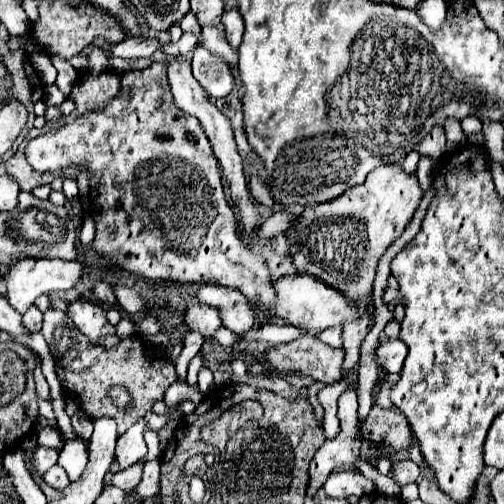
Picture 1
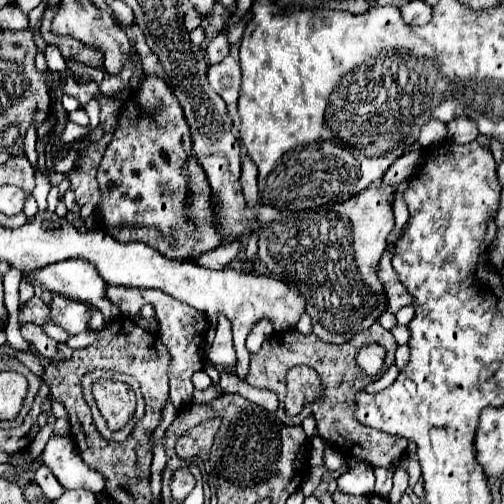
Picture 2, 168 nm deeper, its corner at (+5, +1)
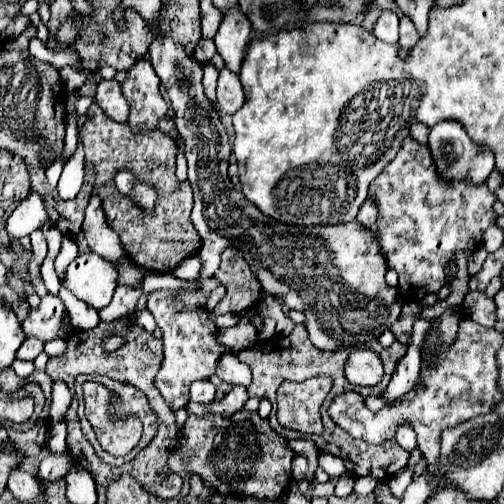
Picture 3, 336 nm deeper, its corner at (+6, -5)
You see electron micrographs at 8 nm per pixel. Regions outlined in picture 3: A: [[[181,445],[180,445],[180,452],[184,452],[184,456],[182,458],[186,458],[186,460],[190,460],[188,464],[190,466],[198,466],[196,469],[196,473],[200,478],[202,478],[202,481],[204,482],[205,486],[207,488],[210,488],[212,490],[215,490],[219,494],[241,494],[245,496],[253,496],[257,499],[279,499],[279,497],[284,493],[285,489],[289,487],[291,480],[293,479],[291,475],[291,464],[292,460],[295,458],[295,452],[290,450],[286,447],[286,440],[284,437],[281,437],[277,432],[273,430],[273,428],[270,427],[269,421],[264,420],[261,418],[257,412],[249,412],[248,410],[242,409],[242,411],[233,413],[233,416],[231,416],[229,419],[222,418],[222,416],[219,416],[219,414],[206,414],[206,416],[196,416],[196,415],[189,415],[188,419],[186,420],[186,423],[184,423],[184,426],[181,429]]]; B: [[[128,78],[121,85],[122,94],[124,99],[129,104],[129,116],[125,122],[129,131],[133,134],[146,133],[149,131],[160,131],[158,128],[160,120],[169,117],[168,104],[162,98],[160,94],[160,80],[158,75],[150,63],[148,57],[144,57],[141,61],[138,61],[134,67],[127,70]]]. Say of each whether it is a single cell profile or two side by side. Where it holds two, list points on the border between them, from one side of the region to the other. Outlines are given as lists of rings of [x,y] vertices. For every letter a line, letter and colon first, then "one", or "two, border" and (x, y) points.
A: one
B: one

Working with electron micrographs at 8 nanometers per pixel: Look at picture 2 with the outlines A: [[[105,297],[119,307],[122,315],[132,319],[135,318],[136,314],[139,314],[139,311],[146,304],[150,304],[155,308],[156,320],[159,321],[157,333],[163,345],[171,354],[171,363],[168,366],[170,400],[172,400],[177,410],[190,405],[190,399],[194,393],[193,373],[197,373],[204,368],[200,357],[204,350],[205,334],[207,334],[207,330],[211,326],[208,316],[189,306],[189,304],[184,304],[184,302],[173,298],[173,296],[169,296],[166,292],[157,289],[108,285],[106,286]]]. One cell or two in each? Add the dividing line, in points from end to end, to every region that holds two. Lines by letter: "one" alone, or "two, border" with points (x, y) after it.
A: one

